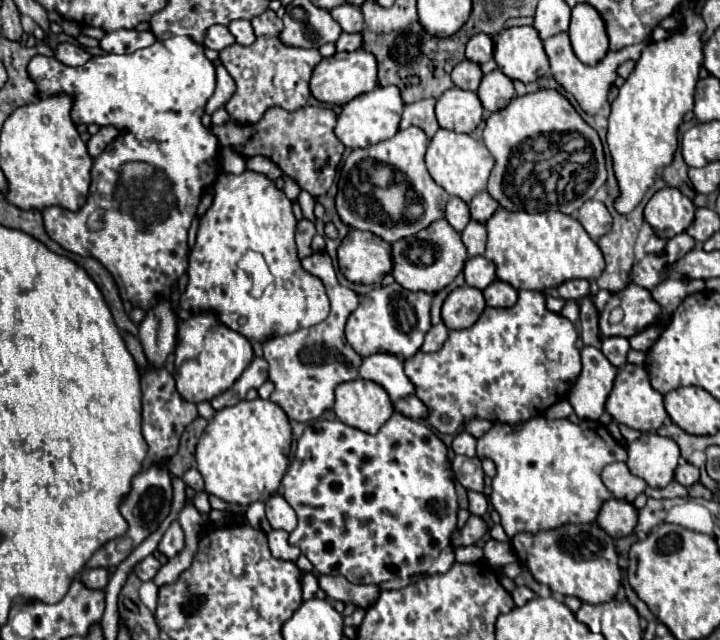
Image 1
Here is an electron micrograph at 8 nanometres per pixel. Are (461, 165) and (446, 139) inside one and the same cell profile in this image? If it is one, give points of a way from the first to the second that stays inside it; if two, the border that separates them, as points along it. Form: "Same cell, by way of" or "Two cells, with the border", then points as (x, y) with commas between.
Same cell, by way of (451, 153)

